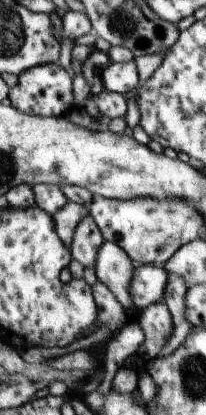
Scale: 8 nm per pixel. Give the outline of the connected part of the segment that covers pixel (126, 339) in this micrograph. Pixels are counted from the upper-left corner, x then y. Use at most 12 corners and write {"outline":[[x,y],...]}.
{"outline":[[130,320],[107,341],[97,391],[111,390],[115,373],[138,352],[144,331]]}

